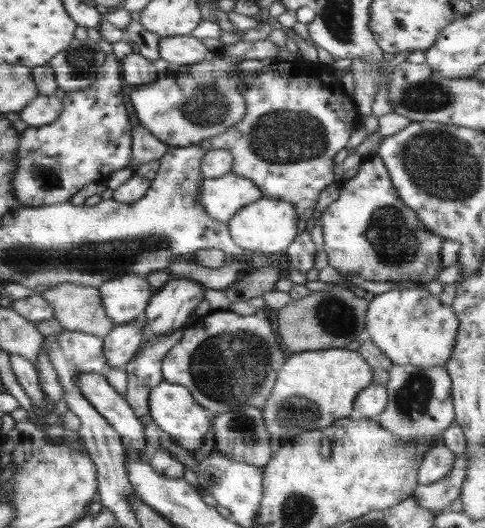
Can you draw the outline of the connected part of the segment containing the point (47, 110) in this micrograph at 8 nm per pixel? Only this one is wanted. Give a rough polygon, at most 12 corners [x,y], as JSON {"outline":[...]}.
{"outline":[[38,94],[19,111],[30,128],[58,119],[62,100]]}

